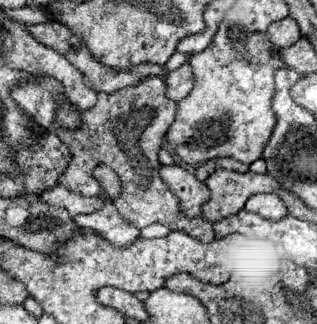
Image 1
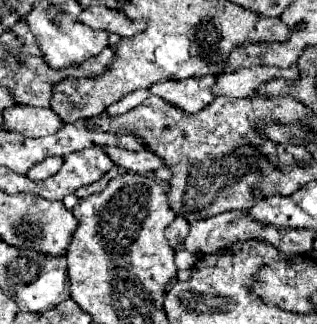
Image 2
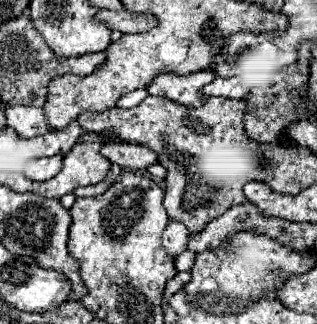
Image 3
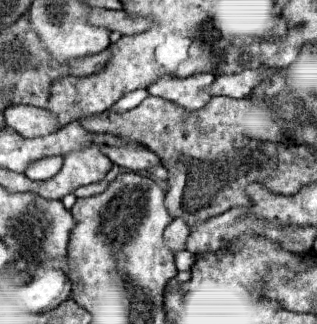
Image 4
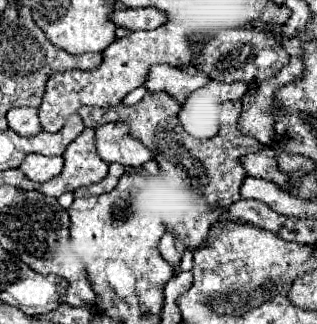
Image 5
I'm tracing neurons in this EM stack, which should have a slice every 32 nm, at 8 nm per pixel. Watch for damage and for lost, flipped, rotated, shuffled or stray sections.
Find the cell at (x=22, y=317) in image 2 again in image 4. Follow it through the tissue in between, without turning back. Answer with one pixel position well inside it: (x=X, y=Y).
(x=71, y=320)

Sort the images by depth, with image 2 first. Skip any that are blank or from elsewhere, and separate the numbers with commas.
2, 4, 3, 1, 5

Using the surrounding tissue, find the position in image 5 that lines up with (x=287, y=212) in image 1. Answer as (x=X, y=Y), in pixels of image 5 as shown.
(x=21, y=170)

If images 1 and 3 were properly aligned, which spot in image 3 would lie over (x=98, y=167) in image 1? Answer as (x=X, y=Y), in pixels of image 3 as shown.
(x=211, y=132)

